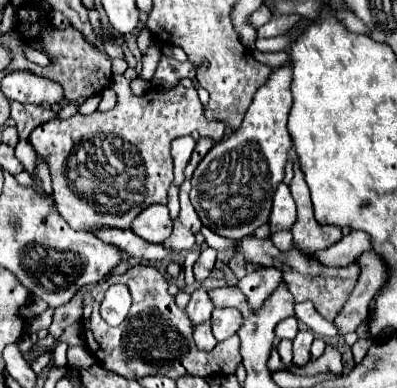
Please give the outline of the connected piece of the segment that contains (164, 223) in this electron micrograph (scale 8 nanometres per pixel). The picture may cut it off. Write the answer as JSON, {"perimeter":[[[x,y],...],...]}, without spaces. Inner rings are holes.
{"perimeter":[[[151,205],[135,217],[131,229],[149,243],[163,243],[171,235],[173,221],[165,205]]]}

